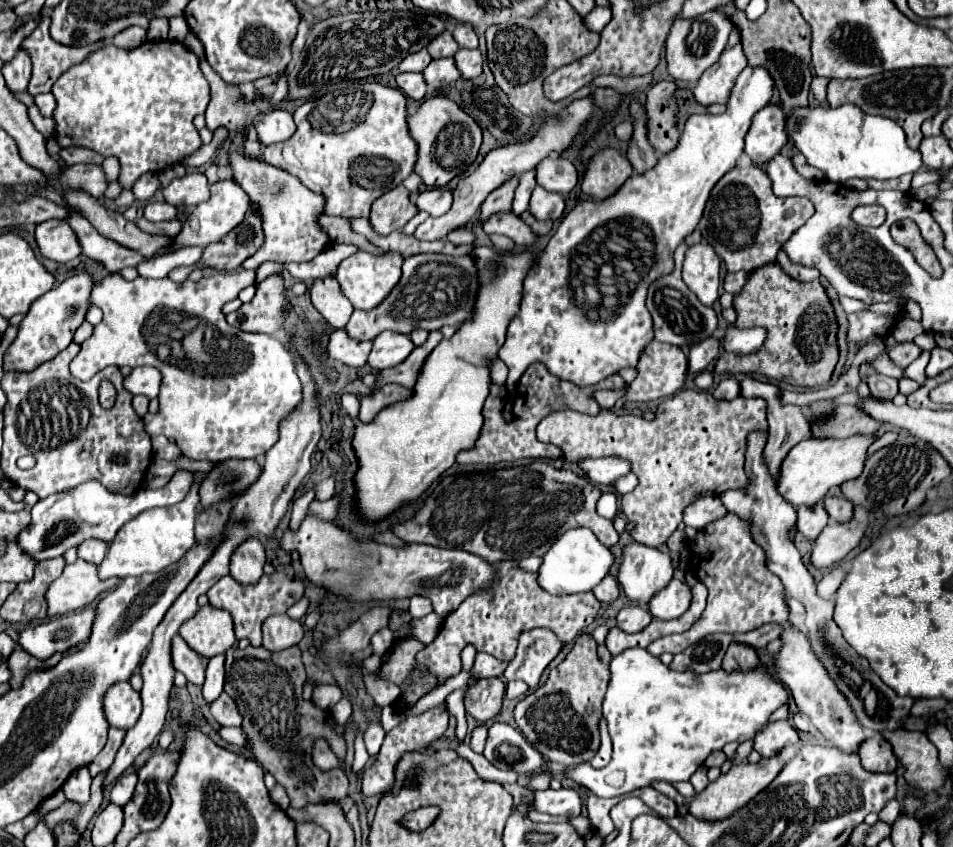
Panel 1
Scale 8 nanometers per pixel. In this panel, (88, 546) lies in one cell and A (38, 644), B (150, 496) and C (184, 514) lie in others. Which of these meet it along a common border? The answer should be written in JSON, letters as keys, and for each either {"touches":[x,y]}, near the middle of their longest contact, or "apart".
{"A":"apart","B":{"touches":[93,537]},"C":{"touches":[105,554]}}

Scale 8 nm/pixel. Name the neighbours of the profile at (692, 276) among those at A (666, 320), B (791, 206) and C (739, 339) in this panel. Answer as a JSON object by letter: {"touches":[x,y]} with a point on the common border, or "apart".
{"A":{"touches":[687,285]},"B":{"touches":[713,249]},"C":"apart"}

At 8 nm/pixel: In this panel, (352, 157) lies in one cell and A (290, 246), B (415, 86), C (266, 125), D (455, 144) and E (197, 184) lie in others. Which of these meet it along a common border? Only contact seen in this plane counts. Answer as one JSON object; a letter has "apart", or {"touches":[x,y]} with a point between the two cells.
{"A":{"touches":[297,179]},"B":{"touches":[402,92]},"C":{"touches":[286,139]},"D":{"touches":[415,141]},"E":"apart"}

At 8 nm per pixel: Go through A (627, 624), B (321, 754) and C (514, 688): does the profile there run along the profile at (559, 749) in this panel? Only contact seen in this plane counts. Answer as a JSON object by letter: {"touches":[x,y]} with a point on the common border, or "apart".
{"A":"apart","B":"apart","C":{"touches":[523,696]}}

